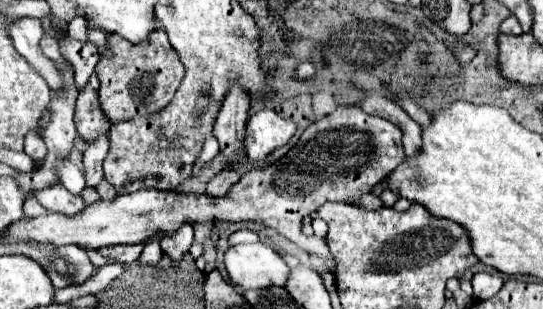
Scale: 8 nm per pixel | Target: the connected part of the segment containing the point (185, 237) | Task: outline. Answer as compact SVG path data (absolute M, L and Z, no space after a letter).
M184 224L184 226L180 226L174 234L162 238L162 250L164 250L174 262L178 262L178 260L188 252L188 248L192 246L192 240L194 240L192 226L190 226L190 224Z

